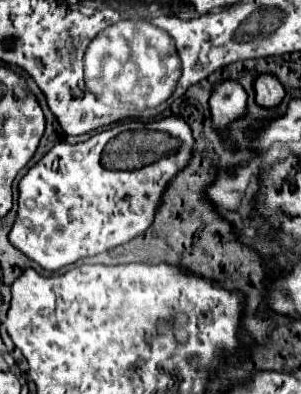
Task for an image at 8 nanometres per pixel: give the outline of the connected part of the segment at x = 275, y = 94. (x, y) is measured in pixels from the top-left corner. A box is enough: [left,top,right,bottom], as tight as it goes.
[254,73,284,107]

